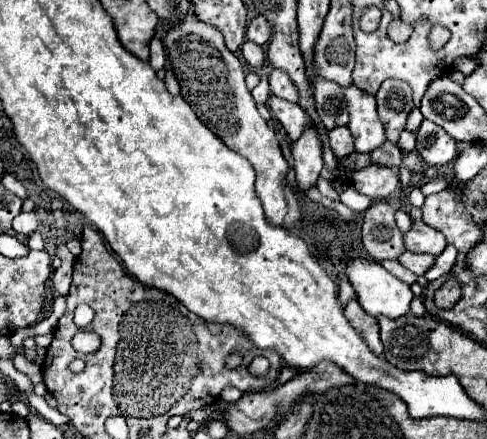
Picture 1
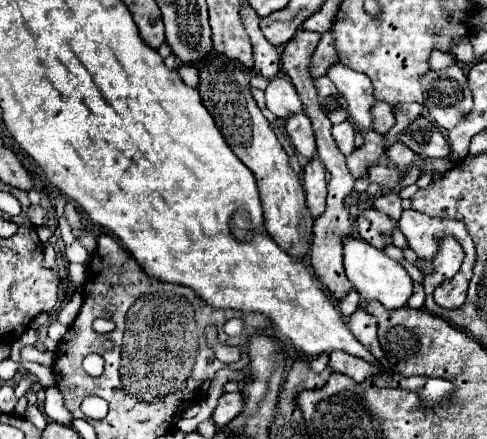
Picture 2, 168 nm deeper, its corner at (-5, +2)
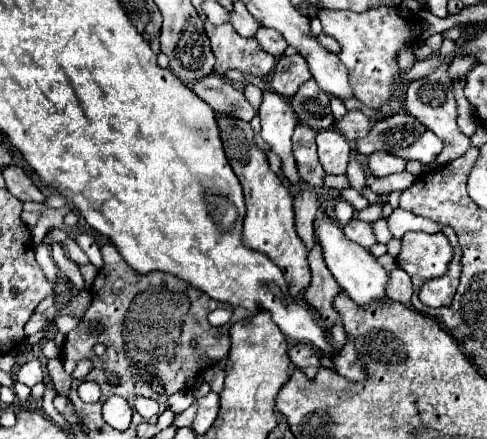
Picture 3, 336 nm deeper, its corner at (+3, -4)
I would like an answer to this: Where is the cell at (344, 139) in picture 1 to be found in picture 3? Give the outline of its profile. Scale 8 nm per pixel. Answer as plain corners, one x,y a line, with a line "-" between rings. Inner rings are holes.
320,131
316,135
316,145
318,145
318,157
326,173
330,175
344,175
348,157
350,157
350,143
340,135
338,131

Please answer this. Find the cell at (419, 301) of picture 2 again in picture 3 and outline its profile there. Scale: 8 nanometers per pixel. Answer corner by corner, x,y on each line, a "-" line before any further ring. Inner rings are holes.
400,267
392,269
392,271
390,271
390,281
388,281
386,293
388,293
388,297
390,297
392,301
410,303
410,297
412,297
412,283
410,283
408,273
402,271

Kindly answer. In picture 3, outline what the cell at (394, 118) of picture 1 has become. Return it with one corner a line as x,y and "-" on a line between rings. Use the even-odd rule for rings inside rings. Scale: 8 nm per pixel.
346,111
346,115
340,121
334,121
334,127
338,127
338,131
348,141
356,141
370,133
372,121
362,111

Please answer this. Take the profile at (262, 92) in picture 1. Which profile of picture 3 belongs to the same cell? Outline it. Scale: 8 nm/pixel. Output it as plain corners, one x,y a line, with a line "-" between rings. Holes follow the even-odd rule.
216,73
204,79
198,79
192,85
192,91
220,115
222,113
232,117
236,115
236,119
242,119
242,121
252,121
252,117
256,115
252,105
246,101
242,87
236,87
234,83
222,79

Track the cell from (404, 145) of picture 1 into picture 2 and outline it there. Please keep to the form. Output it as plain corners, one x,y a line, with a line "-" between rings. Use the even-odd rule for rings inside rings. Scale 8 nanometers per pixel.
404,143
392,145
392,147
388,149
388,157
390,157
390,161
392,161
396,167
412,165
412,163
416,163
416,159
418,159
418,155
416,155
410,147
406,147

